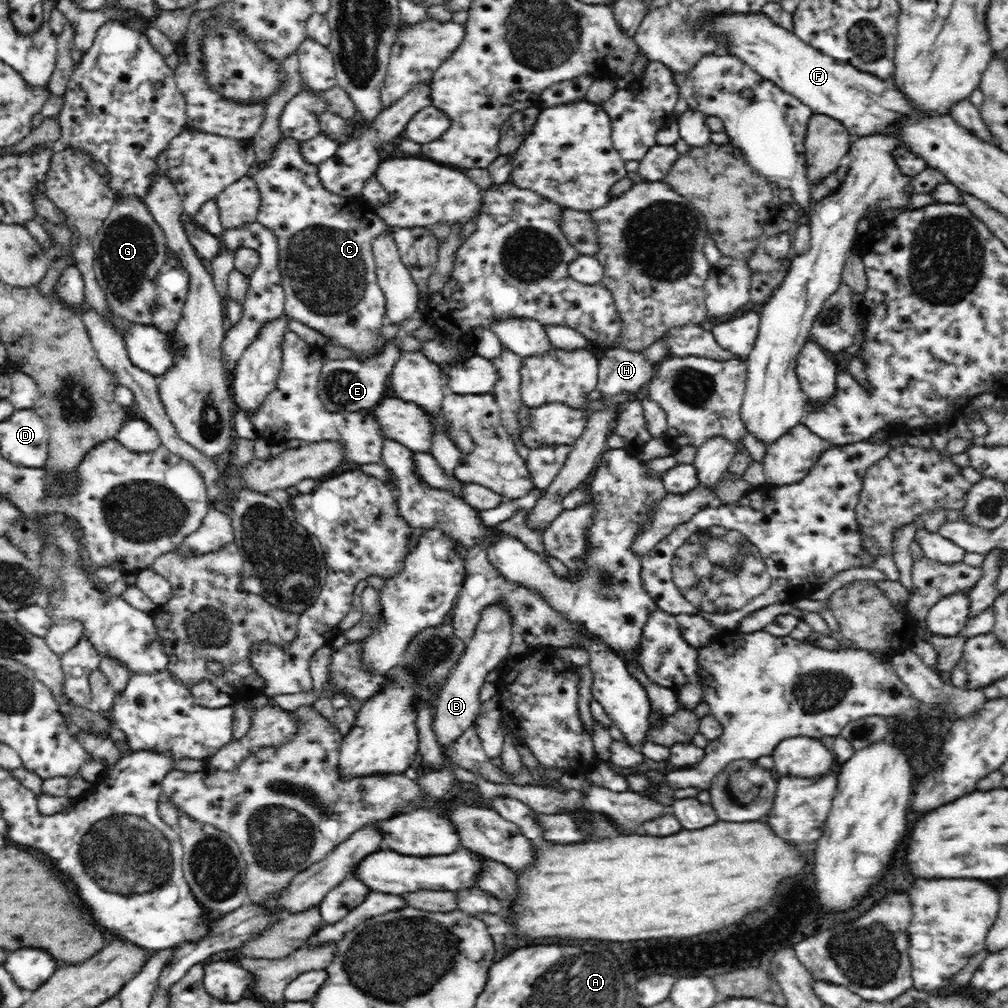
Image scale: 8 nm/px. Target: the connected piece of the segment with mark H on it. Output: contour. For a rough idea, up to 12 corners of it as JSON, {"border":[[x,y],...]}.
{"border":[[607,348],[600,400],[642,393],[656,365],[642,351]]}

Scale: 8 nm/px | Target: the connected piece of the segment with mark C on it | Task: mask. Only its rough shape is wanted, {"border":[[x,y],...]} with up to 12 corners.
{"border":[[284,136],[248,176],[277,241],[285,316],[353,358],[386,339],[372,242]]}

